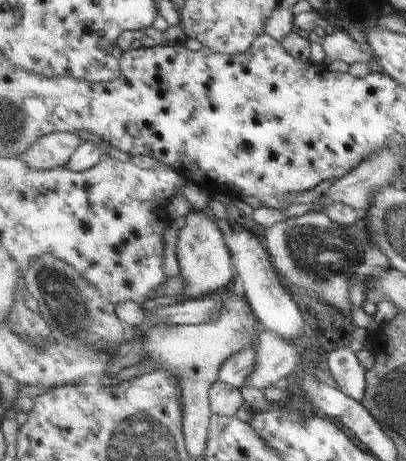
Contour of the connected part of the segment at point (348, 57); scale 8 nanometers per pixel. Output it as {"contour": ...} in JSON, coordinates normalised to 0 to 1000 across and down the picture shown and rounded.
{"contour":[[[833,61],[815,76],[798,80],[793,104],[805,124],[842,130],[855,139],[894,134],[904,141],[914,134],[931,134],[929,119],[909,93],[874,91],[860,78],[860,69]]]}

